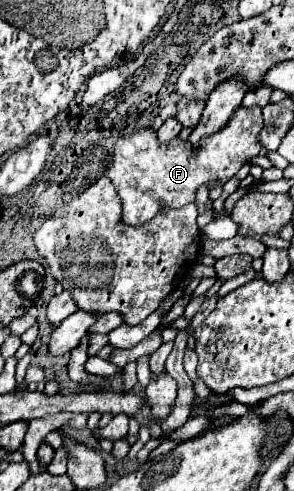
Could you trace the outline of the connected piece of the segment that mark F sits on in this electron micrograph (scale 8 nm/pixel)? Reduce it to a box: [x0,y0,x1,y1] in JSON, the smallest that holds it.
[105,106,263,226]

